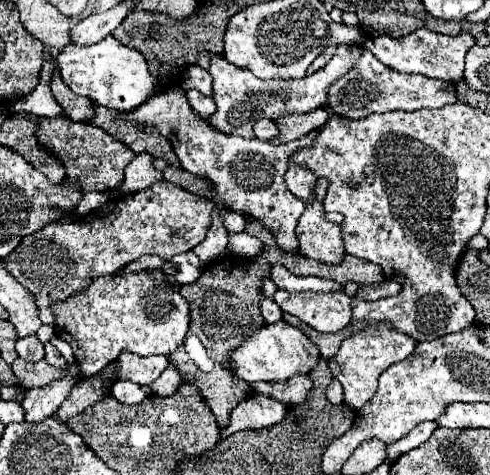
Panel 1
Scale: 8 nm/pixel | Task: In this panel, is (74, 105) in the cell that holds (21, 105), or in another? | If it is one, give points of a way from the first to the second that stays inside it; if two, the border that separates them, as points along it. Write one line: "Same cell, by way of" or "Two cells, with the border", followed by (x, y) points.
Two cells, with the border (52, 62), (53, 70), (50, 76), (50, 88), (52, 96), (54, 96), (56, 102), (64, 110), (64, 115)

